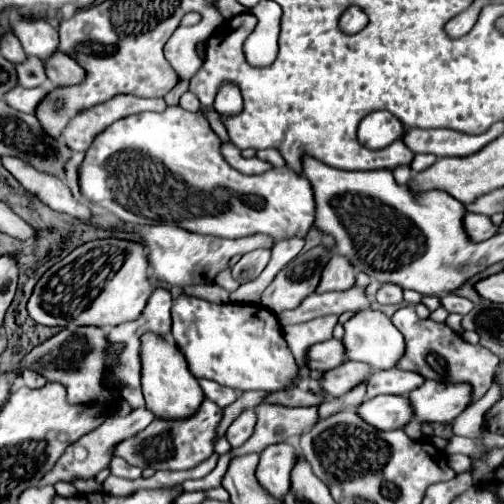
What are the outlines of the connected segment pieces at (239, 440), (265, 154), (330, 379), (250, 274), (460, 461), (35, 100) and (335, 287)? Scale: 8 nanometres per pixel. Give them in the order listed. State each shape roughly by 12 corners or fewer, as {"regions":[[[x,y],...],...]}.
{"regions":[[[243,411],[227,429],[231,447],[241,447],[255,431],[257,415]],[[273,148],[259,150],[256,156],[274,167],[284,164]],[[345,361],[323,373],[319,383],[331,397],[345,395],[367,379],[367,363]],[[271,249],[243,255],[231,269],[235,281],[253,281],[267,267]],[[462,454],[450,456],[448,462],[456,473],[471,468],[471,459]],[[15,87],[5,95],[9,107],[35,115],[49,89]],[[339,255],[327,263],[315,293],[347,291],[355,269]]]}

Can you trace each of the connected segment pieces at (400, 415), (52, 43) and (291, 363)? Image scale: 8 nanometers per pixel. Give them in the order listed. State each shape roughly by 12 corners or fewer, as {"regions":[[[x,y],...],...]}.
{"regions":[[[365,399],[357,415],[377,429],[401,429],[411,417],[409,399]],[[15,17],[15,37],[27,55],[45,61],[59,49],[47,21]],[[173,301],[197,379],[283,391],[299,365],[273,311]]]}

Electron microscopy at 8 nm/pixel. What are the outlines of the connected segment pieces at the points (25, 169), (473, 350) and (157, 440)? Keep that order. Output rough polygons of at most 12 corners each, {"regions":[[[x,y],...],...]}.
{"regions":[[[21,159],[3,167],[55,211],[91,219],[93,211],[73,199],[63,179],[41,175]],[[393,315],[405,337],[399,369],[439,383],[491,387],[499,357],[447,325]],[[221,407],[193,419],[155,419],[117,445],[111,475],[185,471],[213,453]]]}

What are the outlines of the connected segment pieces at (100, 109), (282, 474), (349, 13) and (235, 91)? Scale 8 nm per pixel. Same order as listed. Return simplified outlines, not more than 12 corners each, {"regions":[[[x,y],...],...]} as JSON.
{"regions":[[[115,95],[79,111],[61,137],[87,151],[111,123],[141,111],[161,113],[165,99]],[[289,443],[261,453],[257,479],[275,499],[291,489],[301,453]],[[357,5],[349,7],[341,19],[343,33],[359,33],[369,23]],[[225,81],[213,109],[221,115],[241,111],[241,91]]]}

